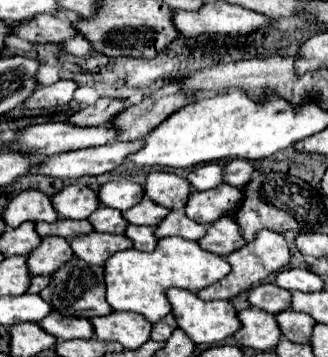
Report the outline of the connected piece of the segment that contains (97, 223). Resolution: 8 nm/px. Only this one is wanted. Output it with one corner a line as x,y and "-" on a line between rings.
98,206
88,222
94,226
96,232
110,232
110,234
124,234
124,228
128,222
122,218
120,210
108,208
108,206

